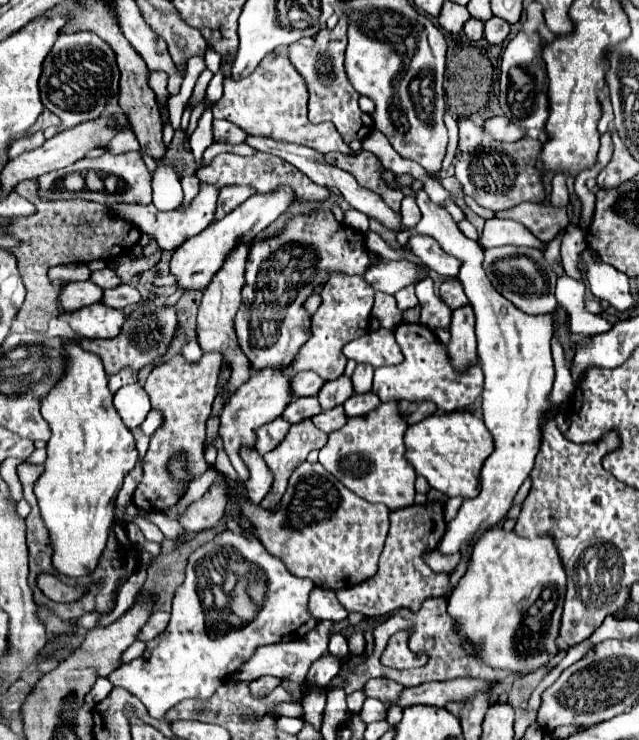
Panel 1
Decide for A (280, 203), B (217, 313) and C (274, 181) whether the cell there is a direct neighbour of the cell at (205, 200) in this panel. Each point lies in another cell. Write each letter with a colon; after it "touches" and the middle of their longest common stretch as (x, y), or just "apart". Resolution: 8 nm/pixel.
A: touches (193, 236)
B: apart
C: touches (211, 184)

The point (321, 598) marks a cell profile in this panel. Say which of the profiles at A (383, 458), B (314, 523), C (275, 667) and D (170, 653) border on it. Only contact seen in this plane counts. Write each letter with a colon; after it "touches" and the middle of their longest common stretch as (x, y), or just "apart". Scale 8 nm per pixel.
A: apart
B: touches (324, 588)
C: touches (326, 620)
D: touches (308, 606)

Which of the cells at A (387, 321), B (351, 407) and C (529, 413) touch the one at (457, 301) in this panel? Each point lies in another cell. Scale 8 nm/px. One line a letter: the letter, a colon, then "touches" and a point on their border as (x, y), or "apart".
A: apart
B: apart
C: touches (463, 289)

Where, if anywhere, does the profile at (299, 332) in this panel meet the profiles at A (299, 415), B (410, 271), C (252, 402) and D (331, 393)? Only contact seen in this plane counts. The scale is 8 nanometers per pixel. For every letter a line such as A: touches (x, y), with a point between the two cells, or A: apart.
A: apart
B: touches (370, 266)
C: touches (271, 367)
D: apart

